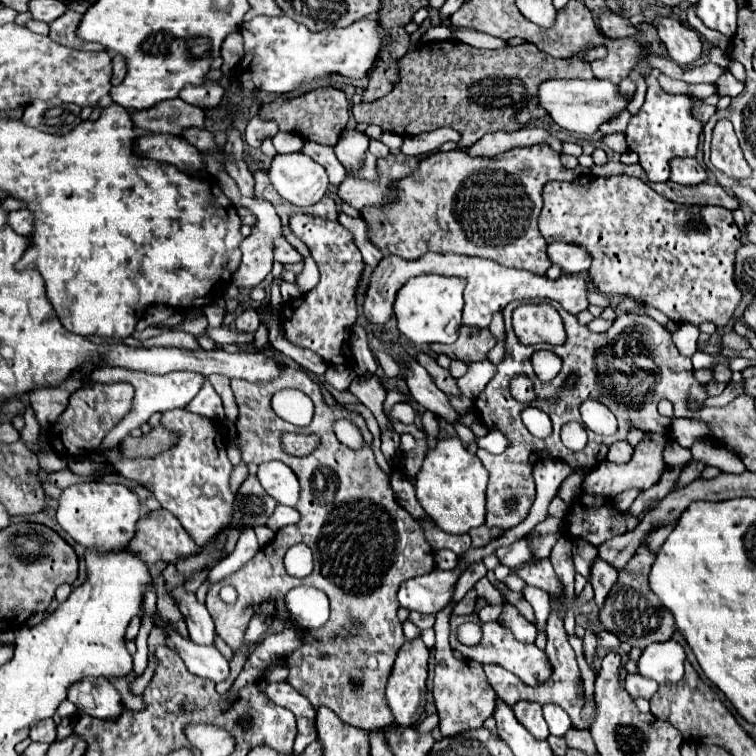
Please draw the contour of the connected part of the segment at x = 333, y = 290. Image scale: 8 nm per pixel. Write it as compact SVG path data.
M305 210L289 214L289 228L301 242L305 242L311 248L313 260L317 262L317 268L321 272L321 280L305 296L283 304L279 314L279 320L283 318L283 330L291 342L313 350L327 364L351 366L353 354L349 348L349 334L353 324L357 322L355 294L359 288L359 278L365 268L361 252L355 246L355 238L339 222L321 220Z

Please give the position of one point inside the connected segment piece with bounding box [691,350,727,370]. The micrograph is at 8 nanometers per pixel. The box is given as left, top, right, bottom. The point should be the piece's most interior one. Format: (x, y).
(700, 360)

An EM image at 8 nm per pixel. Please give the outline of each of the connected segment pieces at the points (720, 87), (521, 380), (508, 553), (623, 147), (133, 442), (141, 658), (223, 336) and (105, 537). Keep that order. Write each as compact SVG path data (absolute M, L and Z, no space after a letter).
M725 70L725 72L717 78L715 86L717 86L717 94L719 94L719 96L737 96L737 94L743 90L743 82L739 82L729 70Z
M517 374L511 378L511 384L509 384L509 390L511 390L511 396L517 400L517 402L533 402L537 398L535 390L533 390L533 382L525 376L525 374Z
M521 538L517 542L513 542L511 546L501 546L495 550L495 556L499 558L501 564L509 566L509 568L521 568L525 566L525 562L531 562L531 548L527 538Z
M620 133L606 135L603 138L603 143L606 146L608 146L611 150L618 152L620 154L622 154L628 150L625 136Z
M157 426L156 430L153 428L141 438L125 436L119 446L121 446L121 454L125 454L127 458L153 458L159 452L172 447L178 438L175 432L165 430L163 426Z
M141 626L139 634L137 634L137 638L135 638L135 642L137 642L137 652L133 654L133 664L135 664L135 666L133 666L133 676L135 676L135 678L139 678L139 676L145 672L147 662L149 662L147 636L149 636L149 632L145 632L145 626Z
M221 326L221 328L205 328L205 334L209 336L209 338L213 338L217 344L231 344L231 342L239 342L239 344L247 344L247 342L251 342L253 340L253 336L255 334L237 334L237 332L231 332L231 330L227 330L225 326Z
M107 482L75 484L65 488L59 498L57 510L59 526L75 542L87 548L95 546L99 550L113 550L125 546L135 536L139 518L141 518L139 496L121 484L107 484Z

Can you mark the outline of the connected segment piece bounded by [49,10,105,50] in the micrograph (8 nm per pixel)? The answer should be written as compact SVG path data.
M67 10L61 18L57 18L57 20L51 24L49 36L51 36L55 42L65 44L65 46L69 46L69 48L77 48L77 50L105 50L101 44L81 40L81 38L75 34L81 18L83 18L83 14L77 14L77 12L73 12L73 10Z

